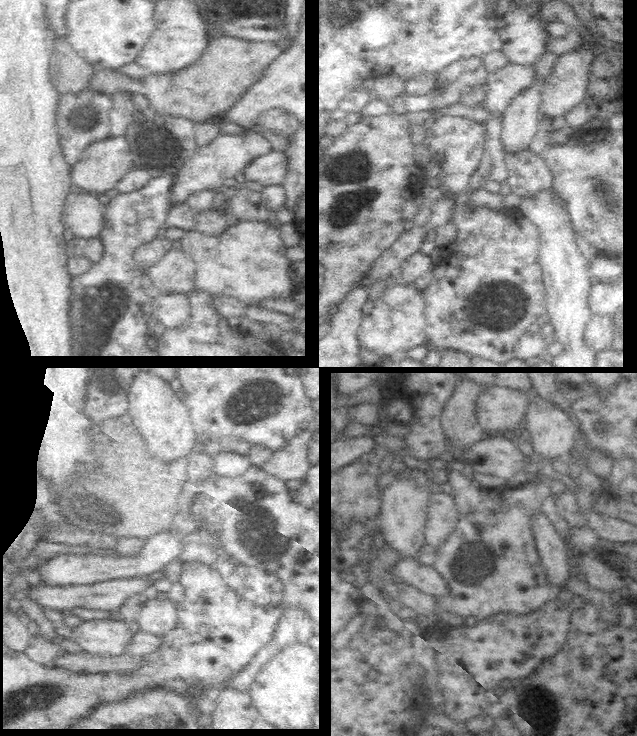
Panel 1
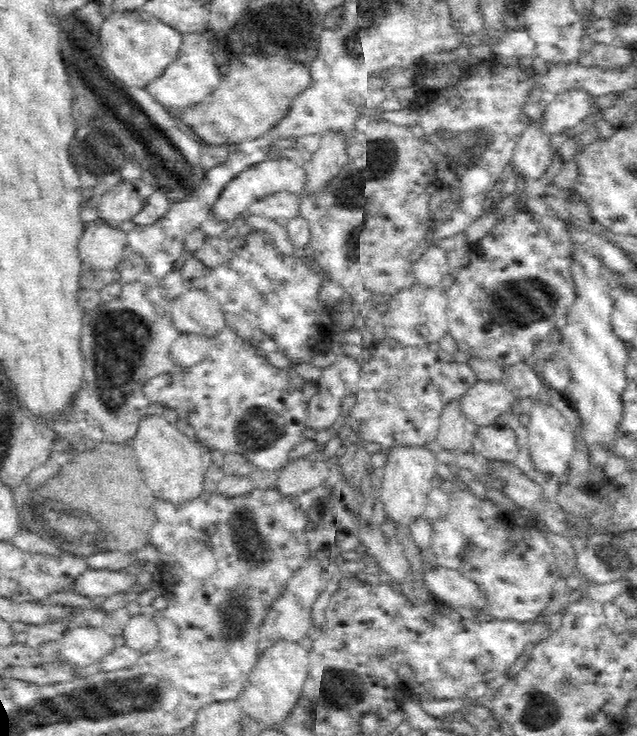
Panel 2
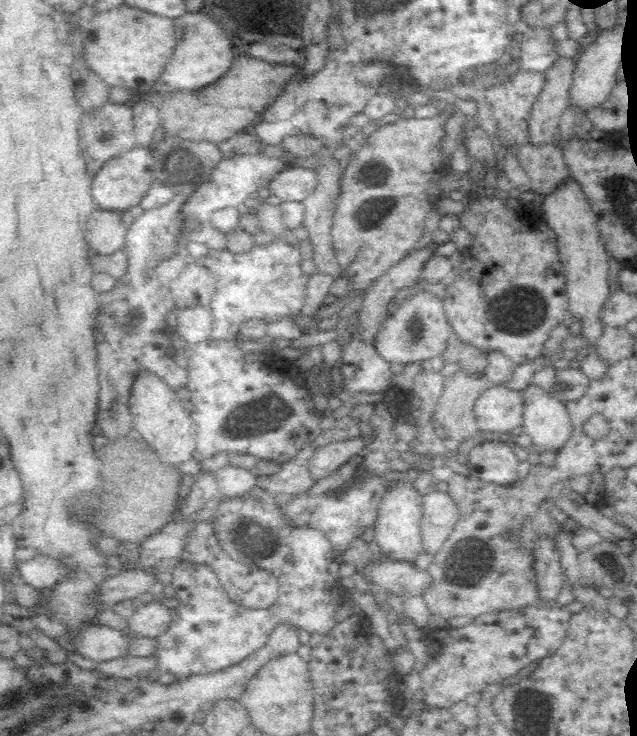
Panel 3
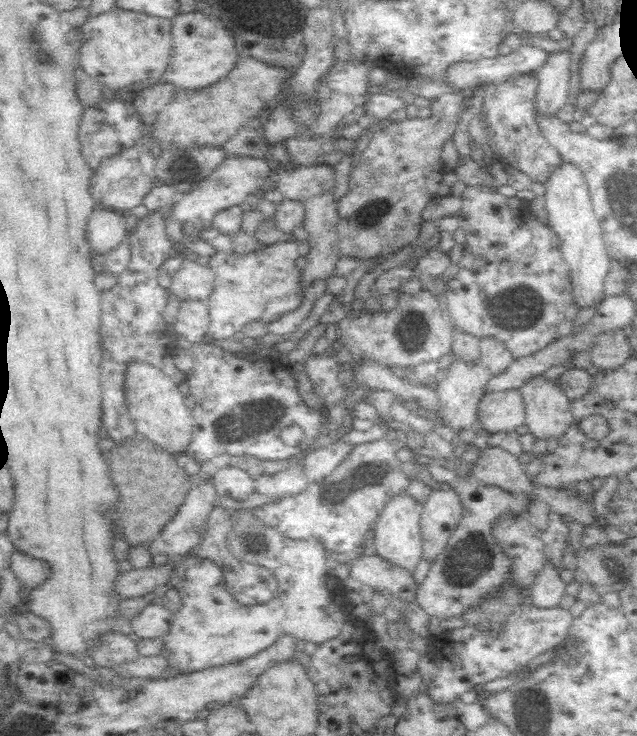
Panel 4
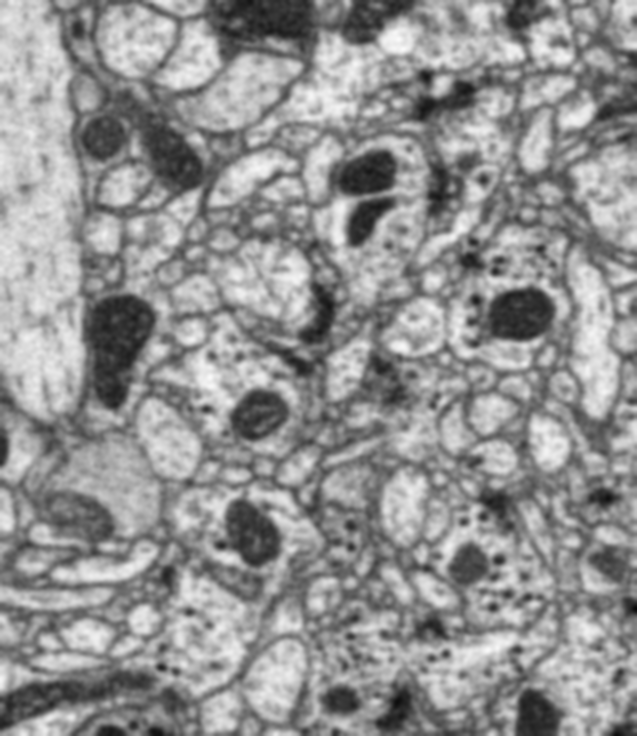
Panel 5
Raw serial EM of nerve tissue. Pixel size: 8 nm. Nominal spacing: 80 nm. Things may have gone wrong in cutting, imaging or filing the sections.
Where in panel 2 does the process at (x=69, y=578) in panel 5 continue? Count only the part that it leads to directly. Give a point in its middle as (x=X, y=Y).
(x=95, y=583)

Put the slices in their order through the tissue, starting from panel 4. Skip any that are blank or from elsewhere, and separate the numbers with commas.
4, 3, 1, 5, 2

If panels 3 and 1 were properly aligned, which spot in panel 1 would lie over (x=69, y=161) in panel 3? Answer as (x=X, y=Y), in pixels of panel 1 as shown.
(x=48, y=143)

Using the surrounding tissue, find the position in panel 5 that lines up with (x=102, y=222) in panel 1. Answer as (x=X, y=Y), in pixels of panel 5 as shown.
(x=123, y=240)

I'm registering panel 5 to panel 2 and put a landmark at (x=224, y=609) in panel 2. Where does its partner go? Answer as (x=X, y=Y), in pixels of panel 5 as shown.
(x=224, y=596)

